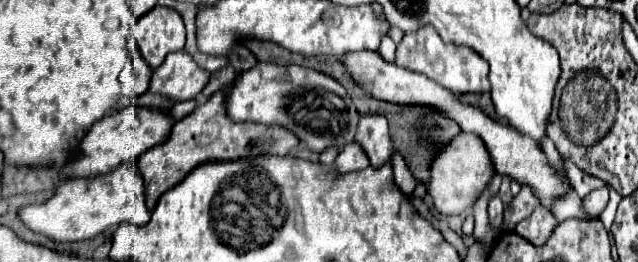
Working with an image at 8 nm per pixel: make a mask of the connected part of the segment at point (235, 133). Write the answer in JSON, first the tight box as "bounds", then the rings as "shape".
{"bounds":[136,90,298,212],"shape":[[[224,90],[212,94],[202,106],[190,112],[186,118],[174,122],[168,138],[146,150],[138,160],[136,168],[142,172],[146,184],[146,208],[152,212],[158,198],[172,186],[176,186],[192,168],[208,160],[236,160],[250,158],[258,154],[288,154],[298,144],[298,138],[292,136],[286,128],[264,126],[254,122],[232,122],[226,116],[224,108]]]}

